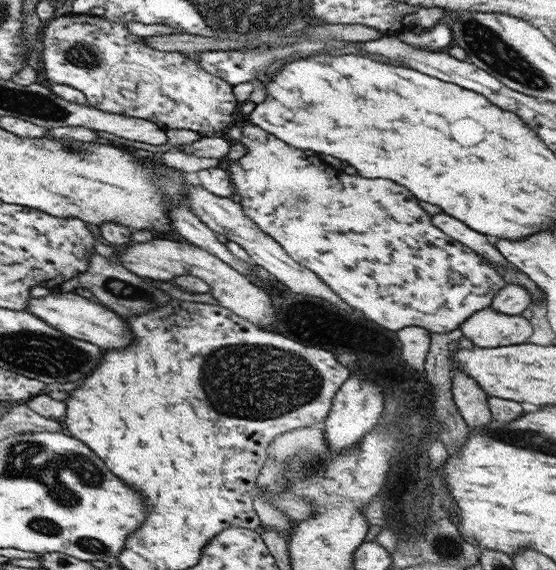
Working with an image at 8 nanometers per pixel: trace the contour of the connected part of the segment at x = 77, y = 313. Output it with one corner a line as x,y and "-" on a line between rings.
51,290
50,294
45,297
29,297
26,311
39,316
41,320
56,330
72,338
96,344
100,348
122,350
134,342
134,336
132,336
132,330
128,328
128,322
124,322
122,316
118,316
116,312
112,312
112,309
108,309
94,298
85,298
73,292
62,293

